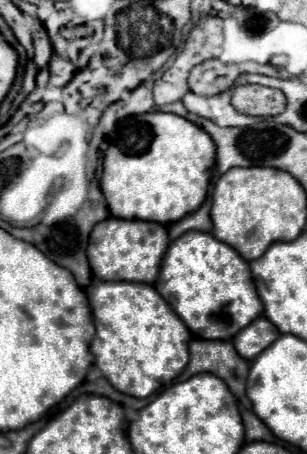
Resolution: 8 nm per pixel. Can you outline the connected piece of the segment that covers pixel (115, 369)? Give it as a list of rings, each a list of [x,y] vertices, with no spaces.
[[[98,282],[90,294],[90,304],[96,326],[90,350],[96,366],[116,390],[148,398],[158,388],[168,386],[186,368],[192,334],[156,288],[140,282]]]

